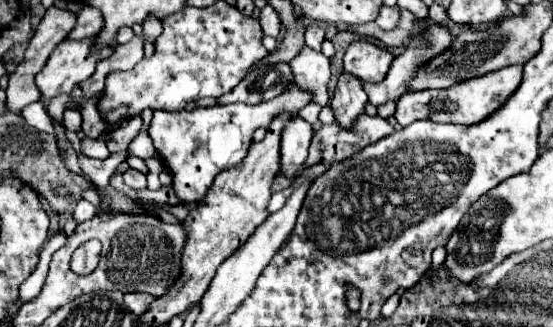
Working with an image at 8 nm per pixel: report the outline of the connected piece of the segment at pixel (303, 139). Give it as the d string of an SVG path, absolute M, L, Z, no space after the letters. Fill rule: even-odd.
M300 115L286 121L280 135L280 155L282 155L282 171L292 177L306 161L308 145L312 139L312 125L304 121Z

